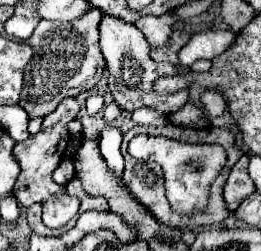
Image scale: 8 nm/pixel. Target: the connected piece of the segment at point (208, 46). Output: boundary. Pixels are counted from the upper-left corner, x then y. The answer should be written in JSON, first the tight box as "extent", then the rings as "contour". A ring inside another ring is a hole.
{"extent":[178,30,236,66],"contour":[[[216,30],[216,32],[202,32],[194,34],[186,46],[178,52],[178,62],[182,66],[192,66],[200,58],[212,60],[214,56],[222,54],[230,44],[234,44],[236,34],[230,30]]]}

